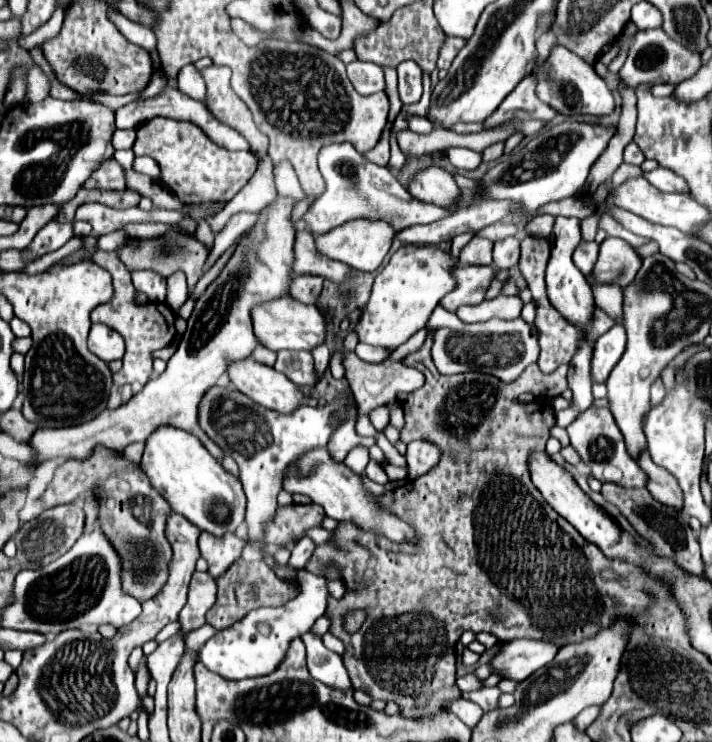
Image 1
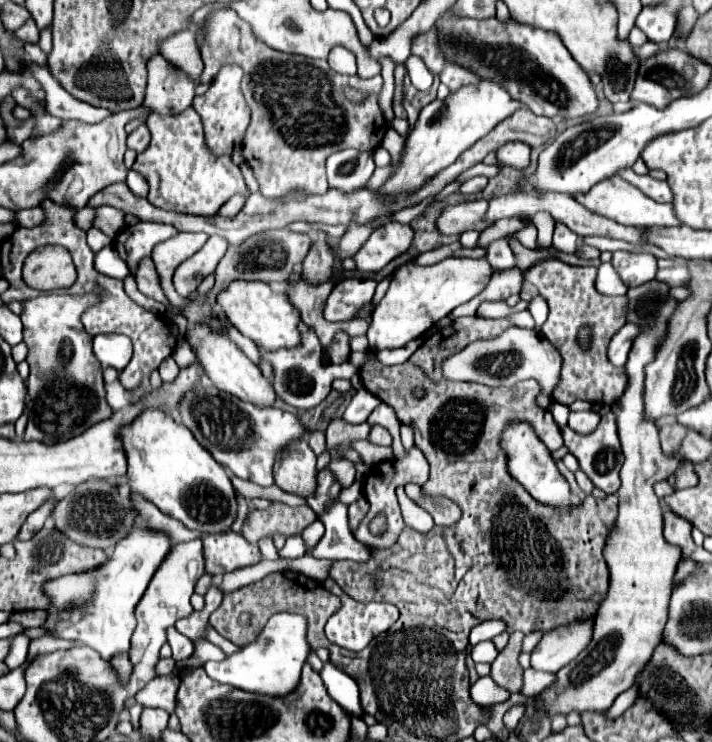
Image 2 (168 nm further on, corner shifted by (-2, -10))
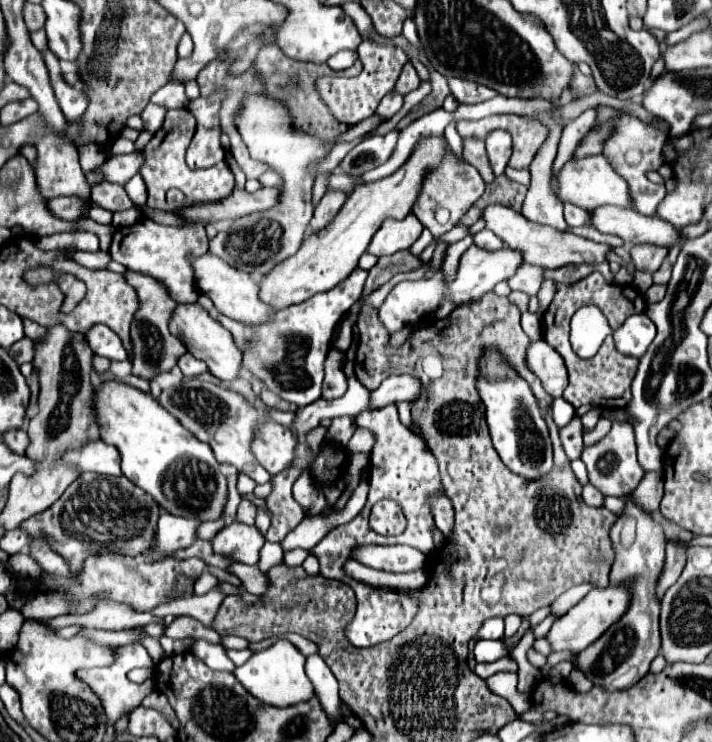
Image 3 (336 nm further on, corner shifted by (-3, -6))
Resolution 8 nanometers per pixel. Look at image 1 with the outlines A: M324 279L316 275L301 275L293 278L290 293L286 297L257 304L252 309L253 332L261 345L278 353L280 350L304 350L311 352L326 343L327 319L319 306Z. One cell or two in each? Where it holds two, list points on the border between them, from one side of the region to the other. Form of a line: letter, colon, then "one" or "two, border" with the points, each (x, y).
A: two, border (289, 294), (291, 297), (304, 303), (316, 305)

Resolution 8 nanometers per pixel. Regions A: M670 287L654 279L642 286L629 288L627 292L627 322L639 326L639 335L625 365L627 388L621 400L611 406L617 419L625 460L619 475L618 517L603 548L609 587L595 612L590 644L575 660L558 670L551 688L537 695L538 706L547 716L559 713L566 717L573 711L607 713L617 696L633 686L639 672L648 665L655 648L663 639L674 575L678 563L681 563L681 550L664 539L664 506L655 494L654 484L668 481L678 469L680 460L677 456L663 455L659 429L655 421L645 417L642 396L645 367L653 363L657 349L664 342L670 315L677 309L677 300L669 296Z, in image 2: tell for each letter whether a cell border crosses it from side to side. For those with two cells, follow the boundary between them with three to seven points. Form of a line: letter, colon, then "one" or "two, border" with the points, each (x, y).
A: one

